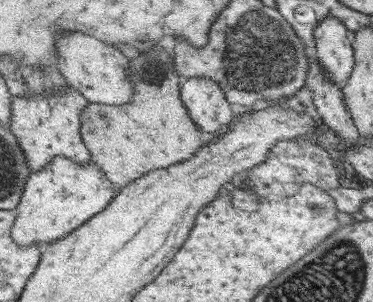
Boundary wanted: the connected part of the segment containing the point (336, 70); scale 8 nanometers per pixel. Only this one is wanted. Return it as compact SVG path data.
M330 17L324 19L315 30L317 40L316 55L322 69L341 89L352 77L355 63L355 51L352 35L342 19Z

